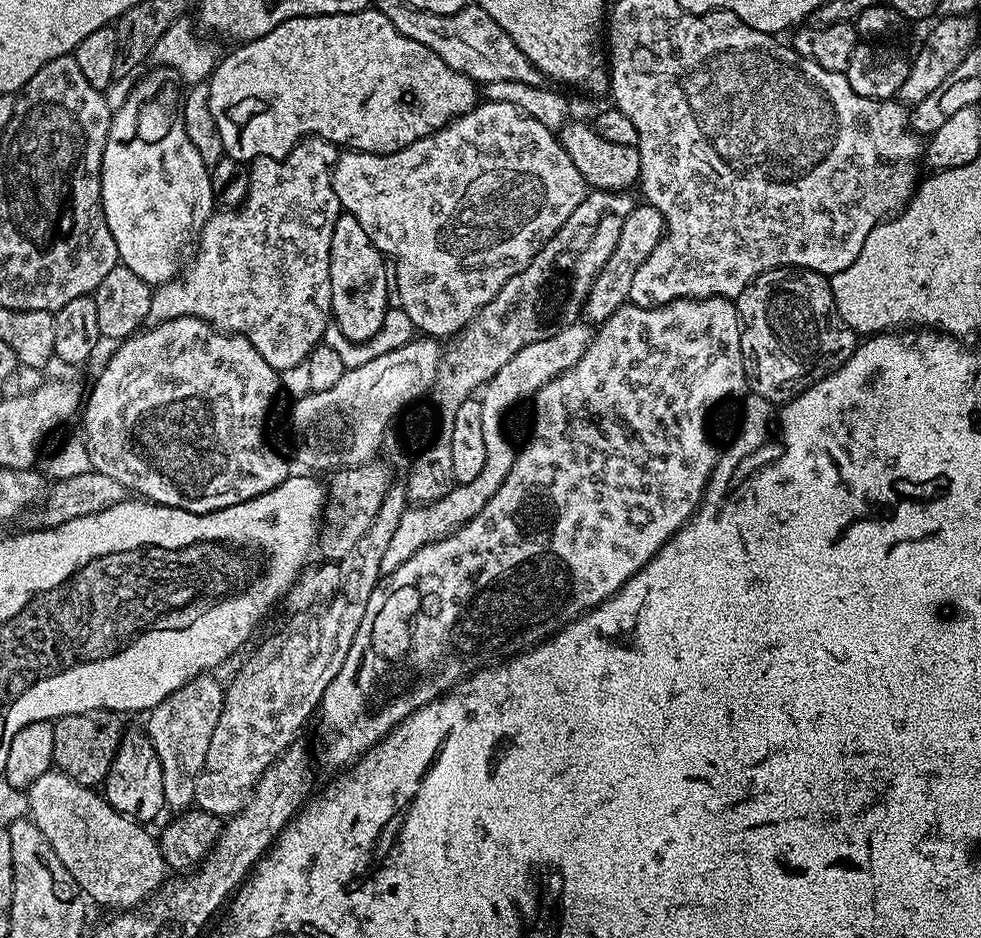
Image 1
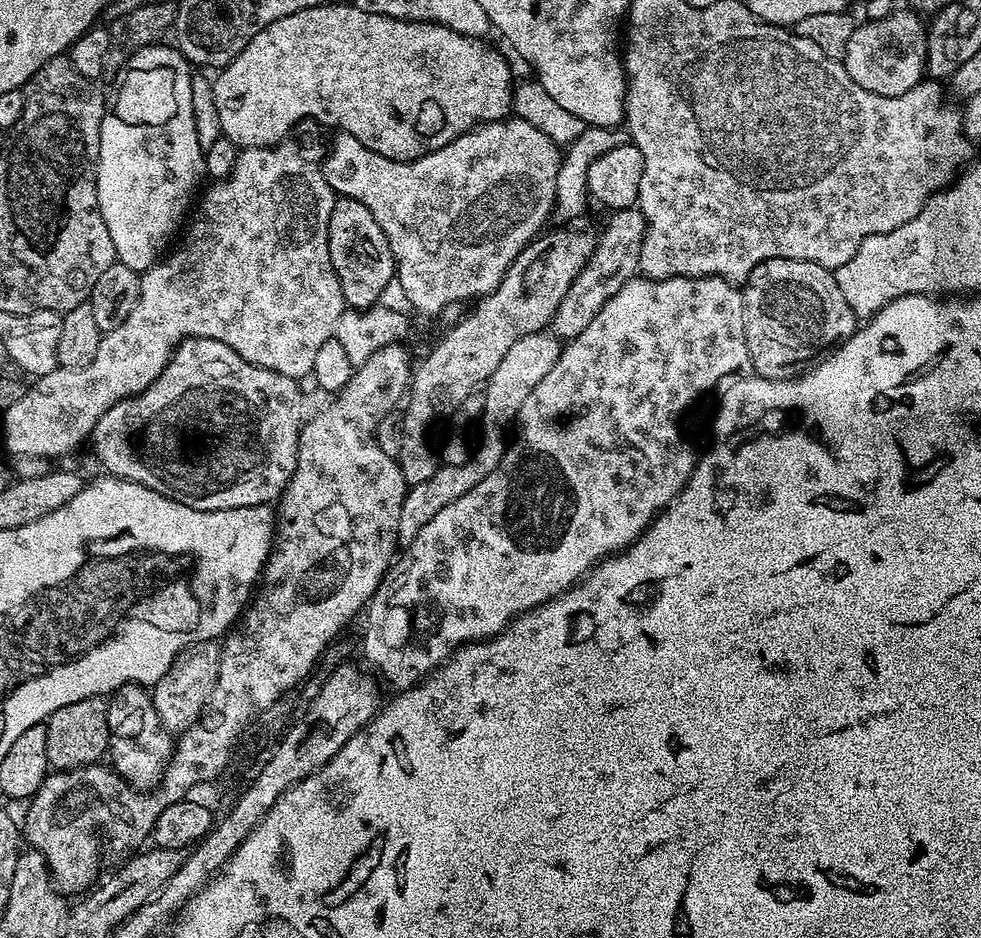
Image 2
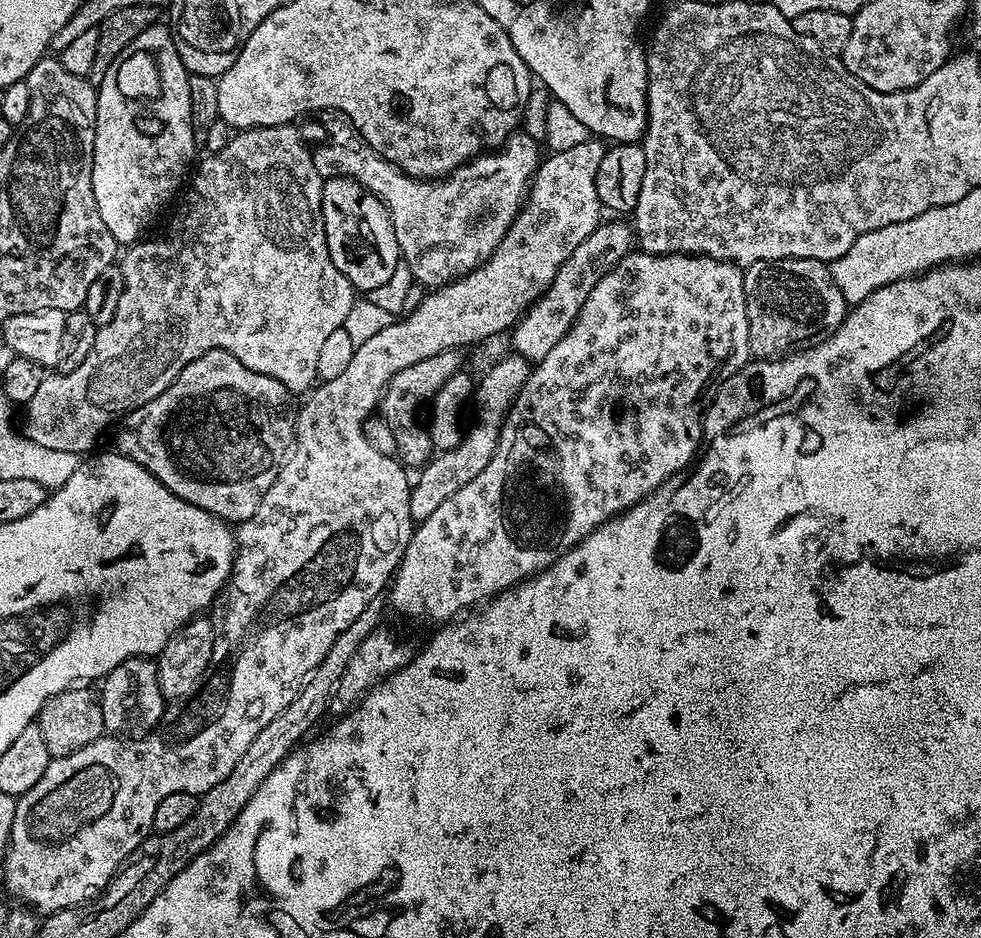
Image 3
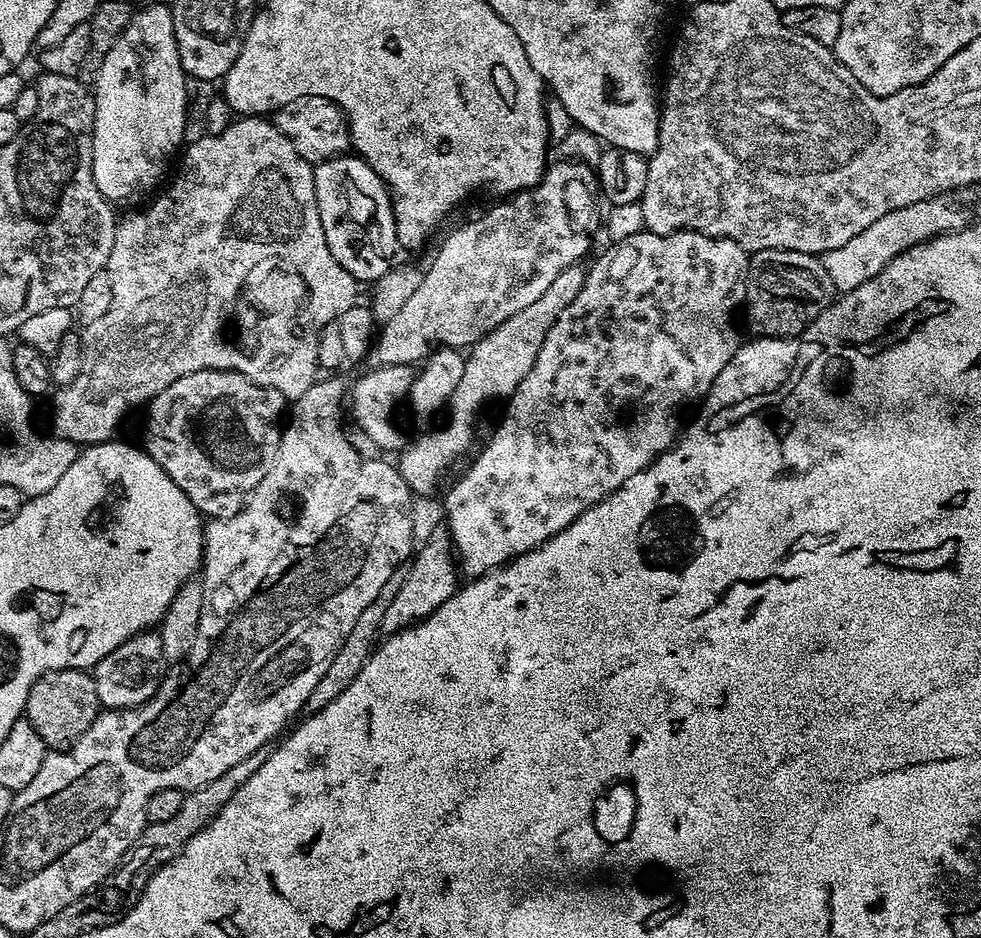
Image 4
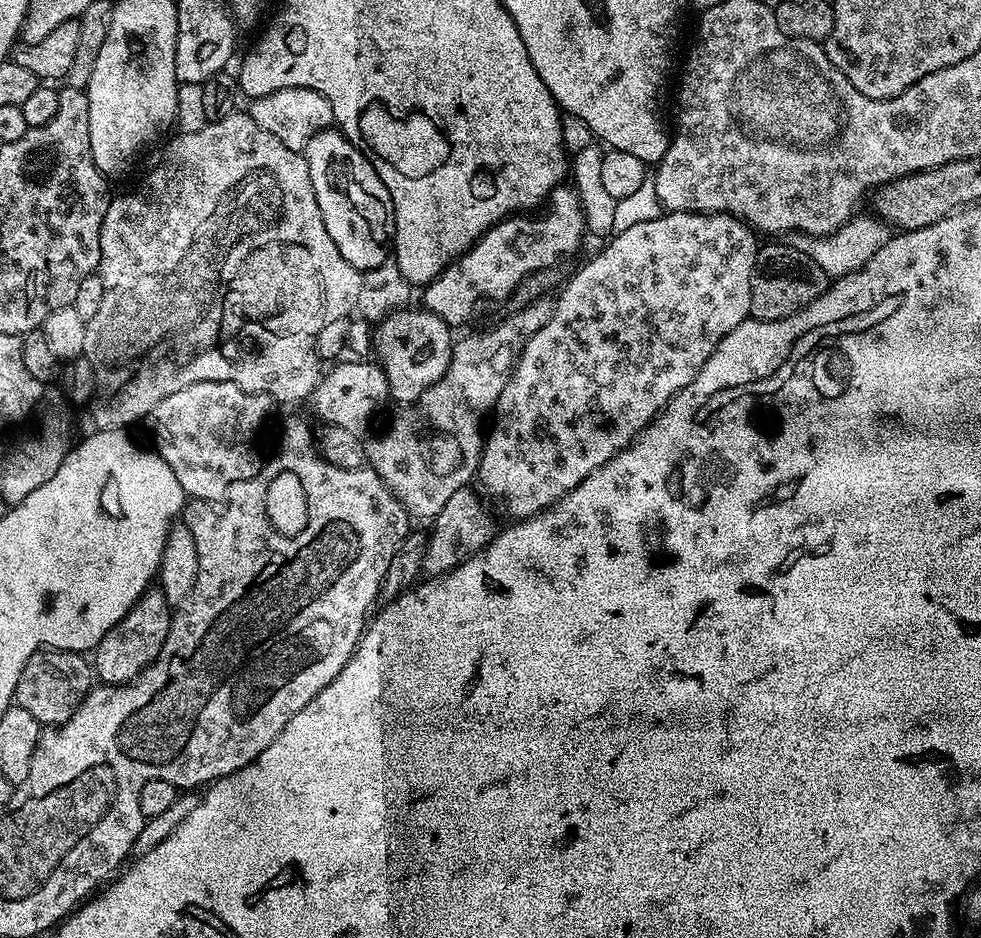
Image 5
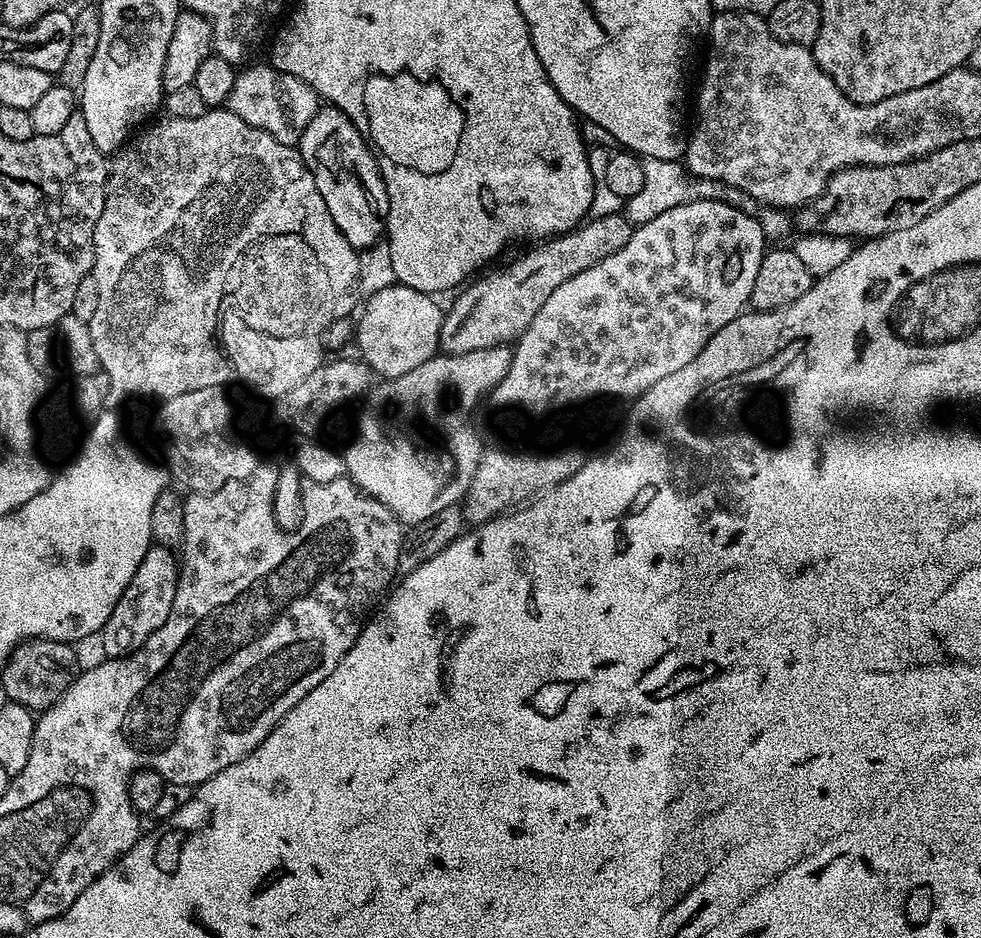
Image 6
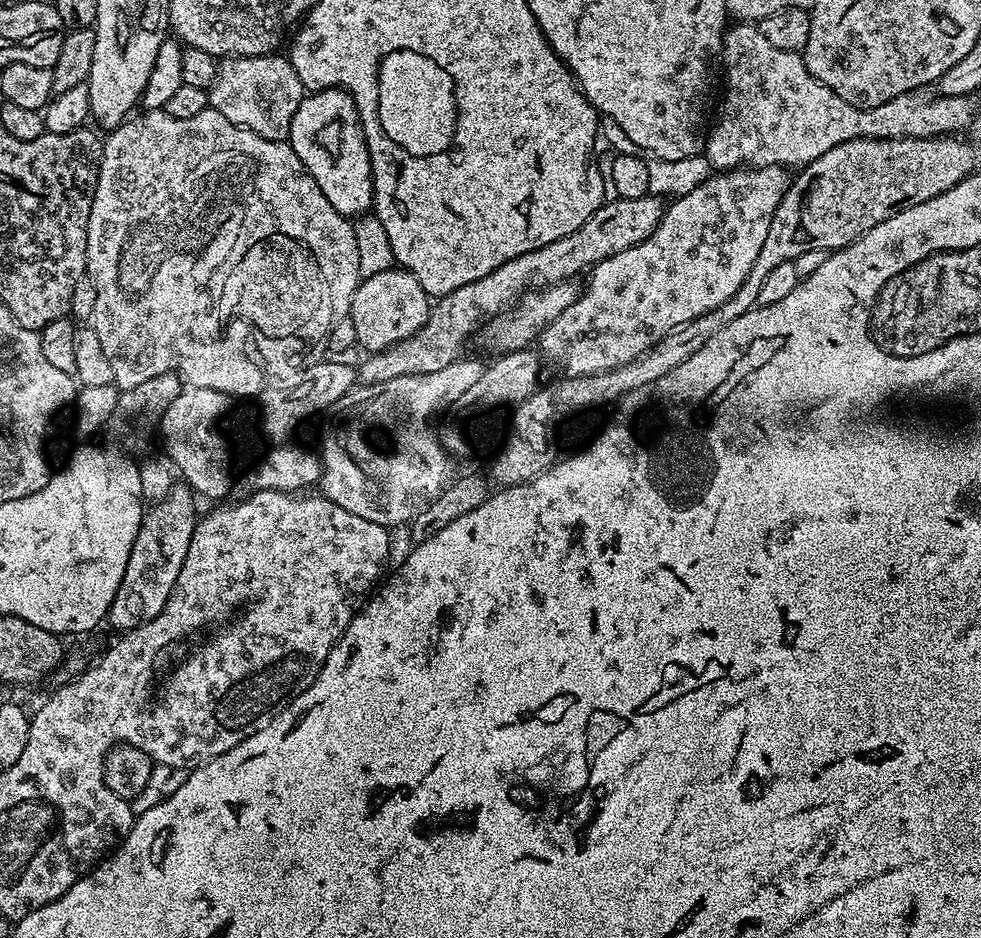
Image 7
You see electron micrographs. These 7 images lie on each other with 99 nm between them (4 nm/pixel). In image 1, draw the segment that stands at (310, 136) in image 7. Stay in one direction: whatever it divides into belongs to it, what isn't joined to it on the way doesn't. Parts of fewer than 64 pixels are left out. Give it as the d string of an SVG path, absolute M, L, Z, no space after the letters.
M341 214L334 226L334 238L330 238L330 282L332 283L332 314L334 324L340 328L342 334L354 343L362 343L374 338L383 324L383 319L390 307L388 296L390 293L390 268L386 265L384 253L370 242L370 234L362 230L362 222L358 218Z

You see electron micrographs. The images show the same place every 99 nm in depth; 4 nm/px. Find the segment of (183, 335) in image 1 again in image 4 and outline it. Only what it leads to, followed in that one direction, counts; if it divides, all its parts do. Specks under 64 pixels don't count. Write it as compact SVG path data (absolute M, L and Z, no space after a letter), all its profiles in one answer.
M206 368L194 374L186 374L178 378L178 382L170 382L166 390L148 401L143 412L144 451L150 458L154 458L154 462L158 462L158 466L162 466L162 470L166 470L166 474L170 474L174 486L178 486L178 490L182 490L182 494L194 502L201 514L225 520L242 510L254 486L258 486L258 482L266 478L266 470L274 466L282 417L286 412L286 397L278 390L255 384L237 372Z

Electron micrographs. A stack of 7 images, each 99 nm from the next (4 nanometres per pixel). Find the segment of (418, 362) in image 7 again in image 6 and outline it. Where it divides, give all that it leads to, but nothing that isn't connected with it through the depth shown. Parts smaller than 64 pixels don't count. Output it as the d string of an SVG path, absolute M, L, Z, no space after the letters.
M620 212L592 218L562 236L553 236L537 243L532 246L537 248L530 249L501 272L489 271L484 274L489 276L481 275L473 279L459 293L461 296L453 302L452 309L449 307L444 313L440 348L447 355L454 356L470 354L472 350L486 350L499 344L511 345L519 340L526 326L534 322L534 314L542 310L542 302L546 302L546 298L550 298L562 282L574 278L574 274L582 274L582 270L590 270L594 262L610 258L614 250L622 250L632 236L632 229L633 225L626 215Z

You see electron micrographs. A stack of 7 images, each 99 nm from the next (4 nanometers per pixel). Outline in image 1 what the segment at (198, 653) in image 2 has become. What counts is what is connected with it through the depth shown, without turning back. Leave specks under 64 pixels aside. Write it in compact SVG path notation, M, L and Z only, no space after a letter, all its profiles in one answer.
M201 674L186 686L180 687L152 708L147 715L146 731L162 765L163 796L165 805L174 812L189 809L195 801L198 774L205 765L210 739L224 709L223 683Z

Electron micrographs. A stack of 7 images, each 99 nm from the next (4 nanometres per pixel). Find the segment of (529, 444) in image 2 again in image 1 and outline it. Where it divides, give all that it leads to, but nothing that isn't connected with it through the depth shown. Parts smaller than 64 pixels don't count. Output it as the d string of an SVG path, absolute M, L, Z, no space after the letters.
M727 296L675 300L669 304L660 304L656 308L643 308L629 302L614 314L610 314L610 318L606 318L606 322L595 329L586 354L582 354L576 365L536 392L531 405L532 437L524 449L521 447L517 451L514 466L510 466L506 482L498 486L498 494L494 494L494 498L490 498L490 502L486 502L486 506L482 506L482 510L478 510L478 514L474 514L474 518L470 518L470 522L463 524L457 532L451 532L438 542L427 544L422 550L418 550L418 554L414 554L414 558L402 562L398 570L387 573L386 578L381 579L370 594L370 602L366 605L362 626L358 626L358 634L354 634L350 654L346 654L342 670L338 670L334 682L326 686L324 696L320 699L318 720L320 716L320 736L324 739L326 767L340 768L336 770L351 769L360 757L387 738L410 714L434 702L444 693L451 692L461 680L468 679L473 672L479 672L493 662L503 662L543 644L579 616L583 616L591 608L597 608L603 600L608 600L615 592L619 592L626 581L638 574L638 570L642 570L642 566L646 566L646 562L650 562L650 558L658 554L661 546L683 524L687 524L704 498L704 489L712 479L718 459L718 448L708 441L708 415L723 400L728 400L731 396L743 397L750 388L744 369L740 329L740 315L735 303Z

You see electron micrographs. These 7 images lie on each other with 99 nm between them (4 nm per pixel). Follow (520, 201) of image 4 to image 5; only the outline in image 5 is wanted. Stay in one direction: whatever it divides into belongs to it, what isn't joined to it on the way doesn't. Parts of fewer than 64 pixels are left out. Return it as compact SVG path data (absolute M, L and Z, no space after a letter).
M575 187L555 188L546 201L546 207L539 214L513 214L483 232L467 252L463 252L450 267L442 270L442 274L432 279L423 289L423 307L438 314L438 318L442 318L449 326L464 324L471 318L476 304L482 303L483 300L504 300L511 292L513 295L535 272L555 269L554 266L559 260L564 260L579 250L584 236L586 237L584 210Z

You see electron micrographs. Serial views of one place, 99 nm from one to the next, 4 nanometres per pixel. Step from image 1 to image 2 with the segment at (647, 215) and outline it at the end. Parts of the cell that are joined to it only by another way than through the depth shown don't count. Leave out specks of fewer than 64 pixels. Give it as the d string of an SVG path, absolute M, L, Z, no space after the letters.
M639 207L622 208L611 213L608 225L604 228L604 233L599 233L596 241L596 248L592 251L592 257L586 262L586 266L574 278L570 290L566 290L566 298L562 298L562 306L552 318L550 325L551 335L567 342L573 340L586 326L590 326L590 321L626 286L628 280L633 279L640 270L640 251L644 241L644 215L640 213Z

